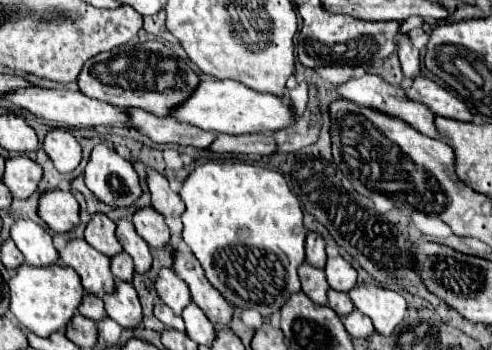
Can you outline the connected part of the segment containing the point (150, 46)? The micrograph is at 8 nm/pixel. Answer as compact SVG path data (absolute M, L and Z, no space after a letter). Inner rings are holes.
M153 40L125 44L109 52L97 54L93 60L87 60L79 74L79 88L83 94L95 100L115 104L119 108L141 108L157 116L169 116L177 104L183 104L197 88L199 74L187 60L181 60L171 48Z

